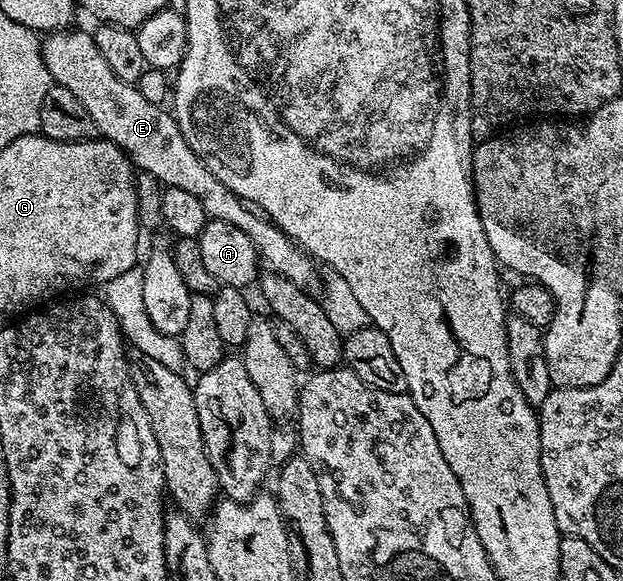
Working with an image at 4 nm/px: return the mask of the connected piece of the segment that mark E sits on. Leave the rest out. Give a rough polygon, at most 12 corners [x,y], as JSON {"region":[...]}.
{"region":[[52,31],[43,64],[139,171],[253,241],[267,271],[318,292],[314,260],[189,149],[94,34]]}

